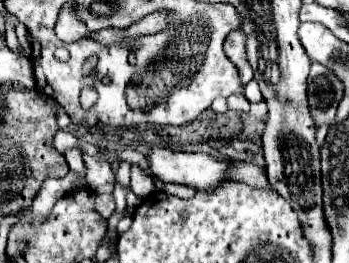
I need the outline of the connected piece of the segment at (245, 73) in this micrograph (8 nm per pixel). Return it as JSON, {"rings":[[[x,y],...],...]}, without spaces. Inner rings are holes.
{"rings":[[[240,28],[230,32],[226,36],[224,50],[226,50],[226,56],[232,60],[232,64],[238,68],[240,80],[246,86],[252,80],[252,68],[250,68],[250,64],[246,60],[246,34]]]}

